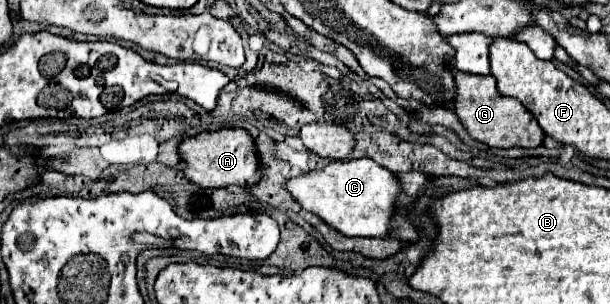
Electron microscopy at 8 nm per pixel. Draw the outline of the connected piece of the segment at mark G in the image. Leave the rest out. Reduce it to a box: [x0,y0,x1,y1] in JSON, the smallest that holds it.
[444,64,544,148]

